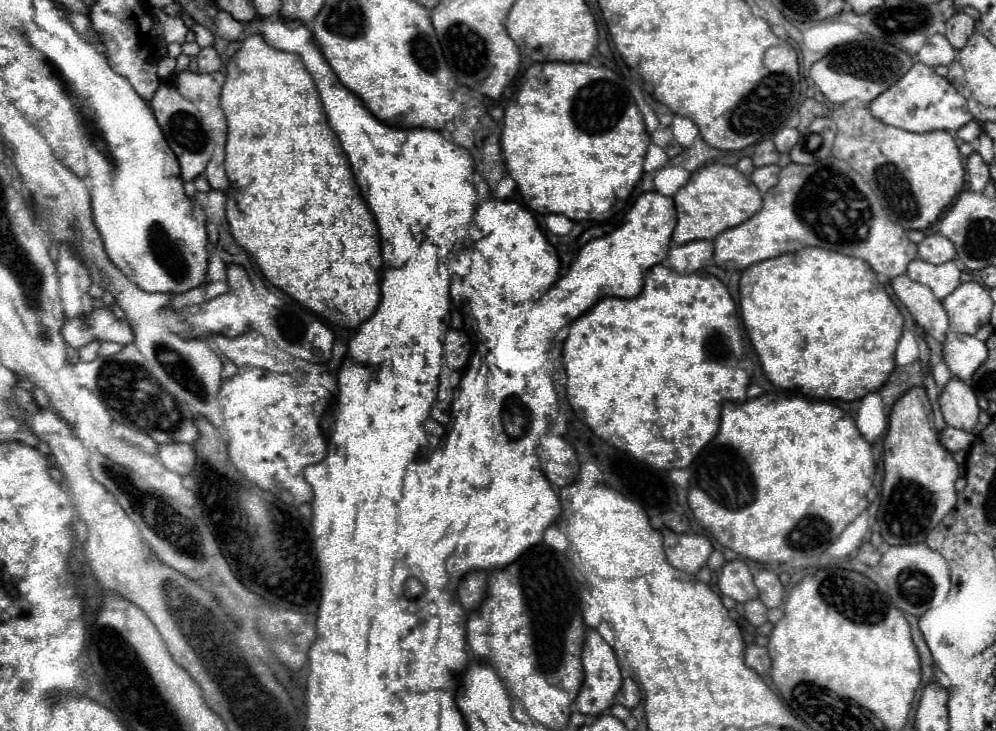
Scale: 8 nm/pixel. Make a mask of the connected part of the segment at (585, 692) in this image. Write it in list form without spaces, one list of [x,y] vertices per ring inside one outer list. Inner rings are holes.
[[[594,629],[588,631],[584,653],[582,653],[582,665],[584,665],[586,679],[584,679],[584,685],[582,685],[582,689],[578,693],[578,699],[576,699],[574,707],[584,715],[600,715],[602,711],[606,711],[608,707],[614,705],[616,693],[622,687],[622,675],[620,675],[620,669],[618,669],[612,647]]]

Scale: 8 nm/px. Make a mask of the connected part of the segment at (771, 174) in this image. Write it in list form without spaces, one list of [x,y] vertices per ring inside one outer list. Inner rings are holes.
[[[766,165],[766,167],[754,169],[750,179],[762,193],[766,193],[768,189],[772,189],[778,183],[778,173],[780,173],[778,165]]]

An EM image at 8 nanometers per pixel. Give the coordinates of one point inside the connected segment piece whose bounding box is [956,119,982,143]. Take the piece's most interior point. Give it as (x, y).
(969, 132)

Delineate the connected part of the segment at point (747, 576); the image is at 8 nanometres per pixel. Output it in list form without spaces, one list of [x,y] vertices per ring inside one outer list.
[[[742,559],[730,561],[722,567],[718,587],[724,595],[736,599],[738,603],[746,603],[752,597],[758,597],[758,589],[754,585],[752,573]]]

